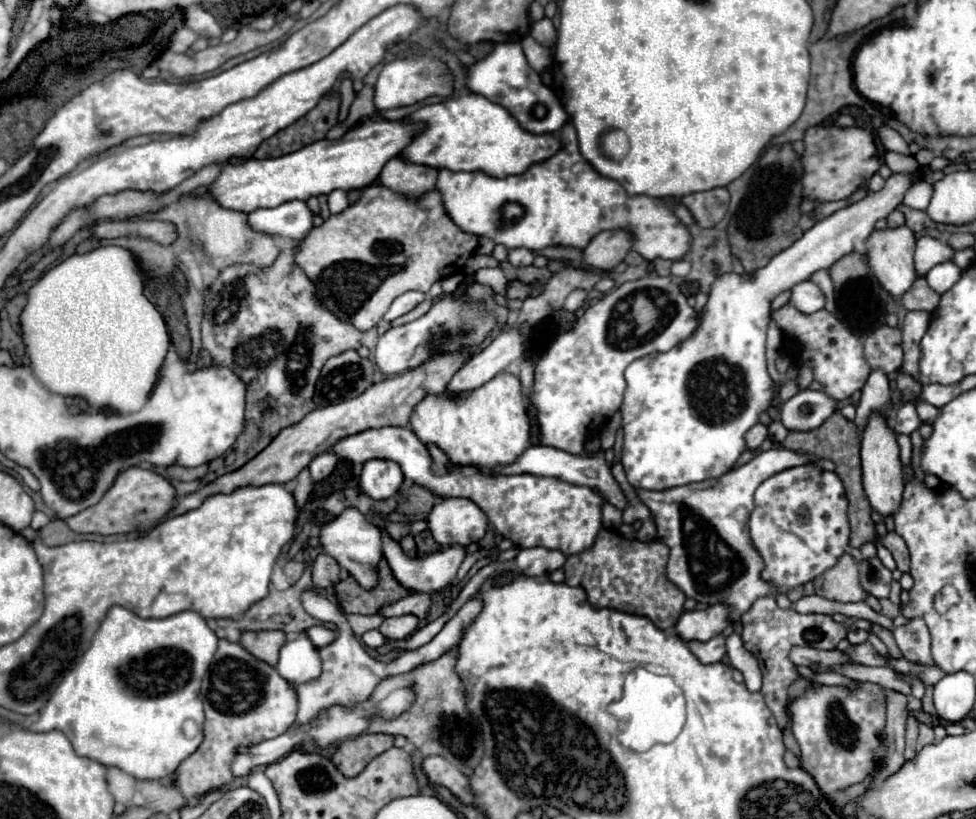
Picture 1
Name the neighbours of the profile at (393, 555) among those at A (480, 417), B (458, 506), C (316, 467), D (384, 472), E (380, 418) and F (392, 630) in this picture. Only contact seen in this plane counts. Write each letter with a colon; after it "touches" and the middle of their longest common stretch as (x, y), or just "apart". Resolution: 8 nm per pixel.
A: apart
B: touches (459, 544)
C: apart
D: apart
E: apart
F: apart

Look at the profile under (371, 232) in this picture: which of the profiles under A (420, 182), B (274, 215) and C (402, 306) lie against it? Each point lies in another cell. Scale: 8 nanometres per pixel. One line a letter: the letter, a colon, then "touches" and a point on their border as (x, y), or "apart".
A: touches (401, 193)
B: touches (306, 234)
C: touches (400, 295)

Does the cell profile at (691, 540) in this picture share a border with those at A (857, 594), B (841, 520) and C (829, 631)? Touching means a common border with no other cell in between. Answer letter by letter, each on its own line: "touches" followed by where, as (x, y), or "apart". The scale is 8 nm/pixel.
A: touches (836, 600)
B: touches (749, 529)
C: touches (780, 607)

